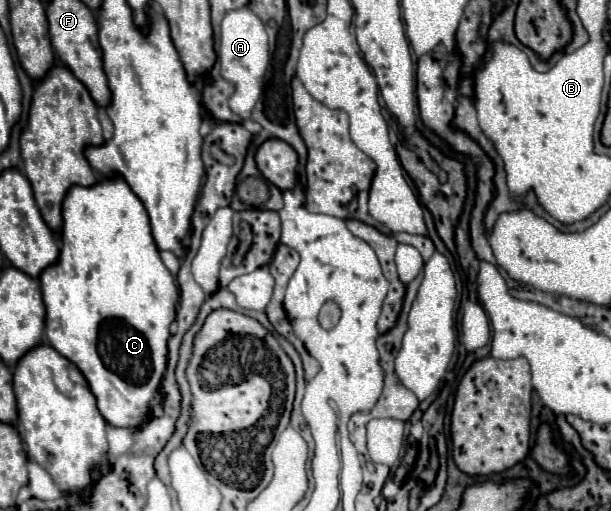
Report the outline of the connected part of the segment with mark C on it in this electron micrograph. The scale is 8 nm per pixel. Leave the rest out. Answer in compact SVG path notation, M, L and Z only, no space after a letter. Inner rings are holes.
M112 175L112 177L104 177L98 183L90 185L90 187L82 187L82 185L72 185L62 201L62 249L60 255L56 259L56 263L48 265L42 273L40 273L40 287L42 287L42 299L46 305L46 319L44 319L44 335L46 341L64 357L68 357L86 377L92 395L96 395L96 405L102 413L102 417L116 427L140 427L154 405L160 405L160 393L156 391L160 387L164 369L166 369L166 355L168 355L168 337L170 337L170 323L176 317L176 301L178 301L178 287L174 283L172 273L166 269L166 265L160 259L156 241L152 237L150 231L150 221L148 221L148 213L142 205L142 201L132 193L132 189L128 187L128 183L124 181L124 177L120 175Z

